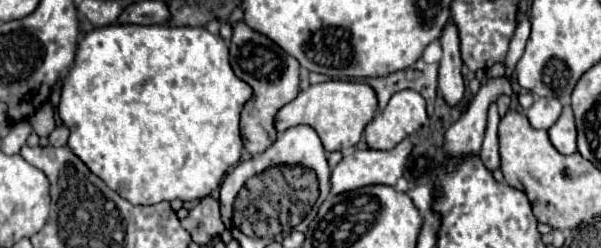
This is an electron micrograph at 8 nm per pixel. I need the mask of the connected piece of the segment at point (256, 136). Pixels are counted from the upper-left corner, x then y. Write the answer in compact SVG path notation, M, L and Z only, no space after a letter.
M240 21L234 27L234 35L230 41L230 63L234 73L254 89L254 95L244 109L240 127L242 127L242 139L246 151L258 155L276 141L278 135L274 129L276 111L286 103L290 103L300 93L300 65L294 57L282 51L274 41L250 29L244 21Z

